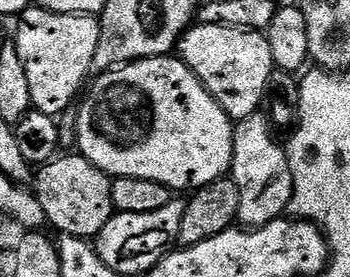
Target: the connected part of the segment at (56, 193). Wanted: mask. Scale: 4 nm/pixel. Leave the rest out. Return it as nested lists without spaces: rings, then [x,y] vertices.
[[[66,154],[45,162],[35,171],[34,193],[38,204],[42,204],[42,212],[49,227],[53,226],[60,234],[92,240],[102,232],[102,228],[106,228],[116,213],[112,199],[112,178],[90,164],[83,154]]]

